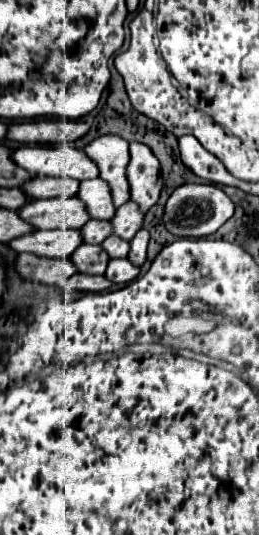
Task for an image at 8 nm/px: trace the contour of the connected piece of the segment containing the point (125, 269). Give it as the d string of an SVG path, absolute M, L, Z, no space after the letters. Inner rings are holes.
M111 259L109 265L107 265L107 271L105 271L105 277L111 279L113 283L129 283L133 281L137 275L139 275L139 267L131 265L129 259Z

